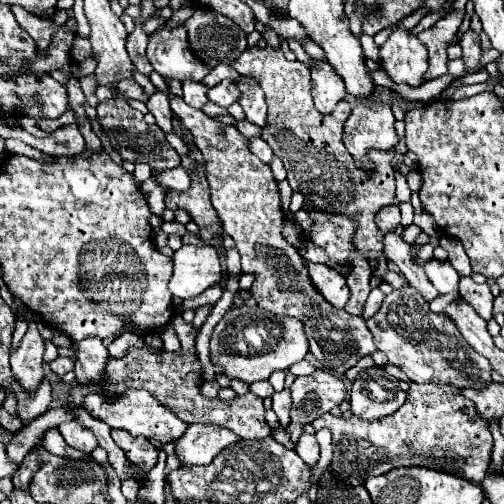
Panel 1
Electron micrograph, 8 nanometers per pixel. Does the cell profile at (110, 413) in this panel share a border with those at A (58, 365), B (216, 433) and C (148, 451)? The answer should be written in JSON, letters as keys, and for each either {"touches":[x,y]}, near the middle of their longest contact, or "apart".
{"A":"apart","B":{"touches":[182,435]},"C":{"touches":[131,433]}}

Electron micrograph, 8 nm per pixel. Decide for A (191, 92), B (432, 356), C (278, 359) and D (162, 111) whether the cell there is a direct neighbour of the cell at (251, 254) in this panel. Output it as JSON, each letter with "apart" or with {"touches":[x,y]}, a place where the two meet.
{"A":{"touches":[190,105]},"B":{"touches":[371,334]},"C":{"touches":[288,315]},"D":{"touches":[170,105]}}

